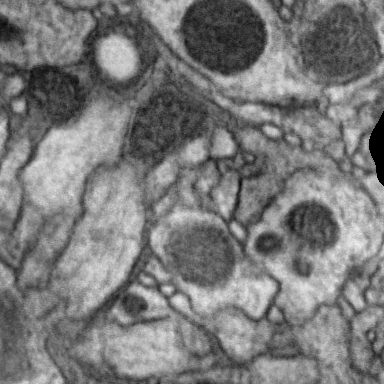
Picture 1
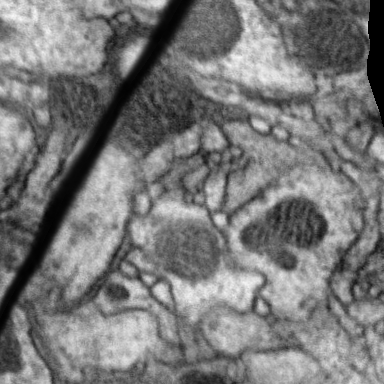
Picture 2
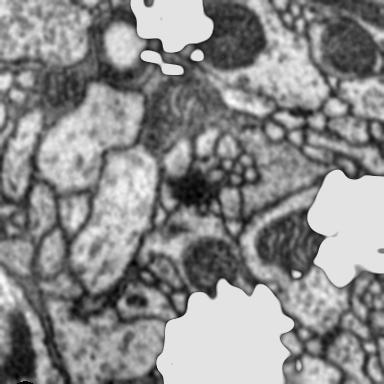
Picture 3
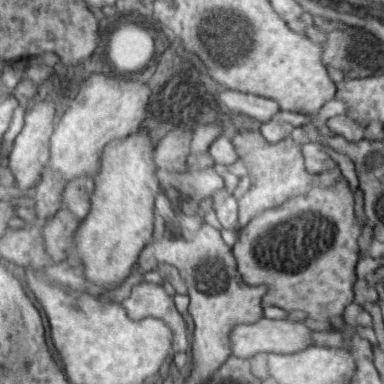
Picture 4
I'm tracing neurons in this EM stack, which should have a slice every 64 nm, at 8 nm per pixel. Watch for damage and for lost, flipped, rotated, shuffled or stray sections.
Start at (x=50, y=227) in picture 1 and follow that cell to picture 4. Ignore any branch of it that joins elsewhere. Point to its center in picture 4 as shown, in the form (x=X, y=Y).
(x=76, y=195)

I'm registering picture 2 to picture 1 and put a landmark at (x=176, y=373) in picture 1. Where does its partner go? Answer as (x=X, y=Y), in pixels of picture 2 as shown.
(x=159, y=364)

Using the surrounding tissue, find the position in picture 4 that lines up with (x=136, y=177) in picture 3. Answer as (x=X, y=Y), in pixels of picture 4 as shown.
(x=126, y=174)

